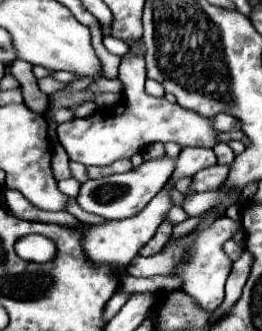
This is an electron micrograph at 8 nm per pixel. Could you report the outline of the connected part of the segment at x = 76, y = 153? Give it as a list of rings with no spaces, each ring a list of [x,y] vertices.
[[[124,55],[120,63],[120,81],[124,83],[124,99],[112,107],[102,107],[92,117],[72,119],[58,125],[58,139],[66,149],[68,157],[82,165],[108,165],[118,159],[130,159],[144,145],[156,141],[174,141],[182,147],[214,147],[218,145],[218,131],[212,127],[208,117],[196,115],[176,103],[168,103],[164,97],[148,97],[144,93],[147,71],[145,59]]]

